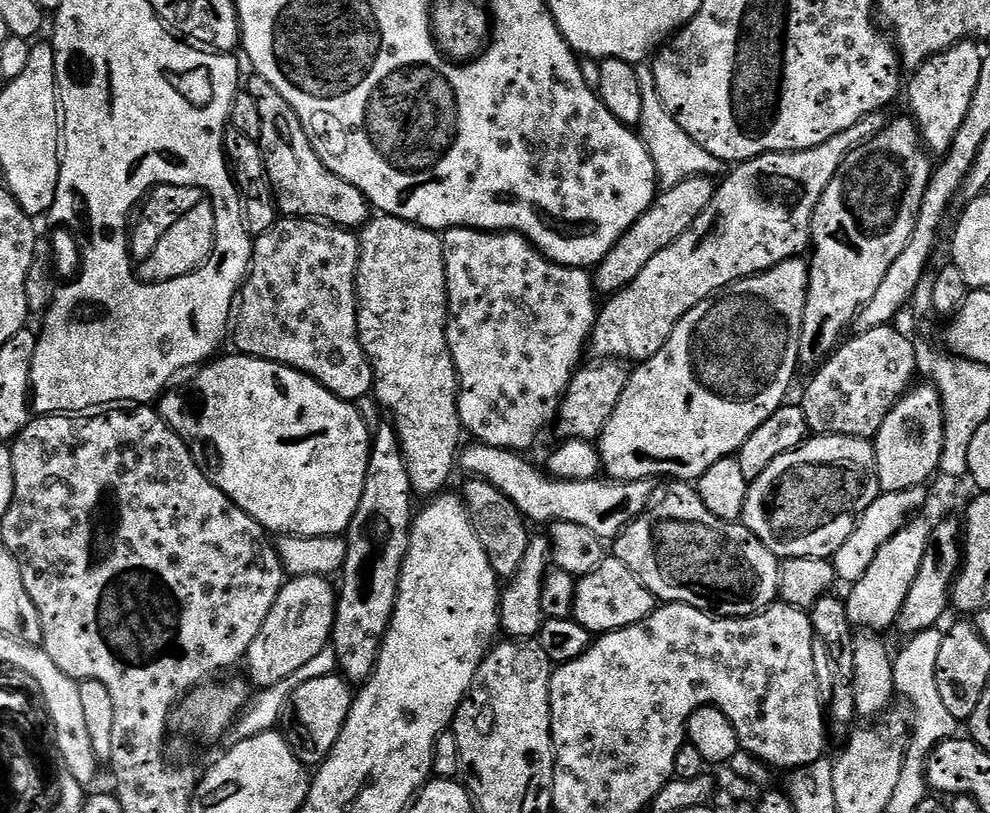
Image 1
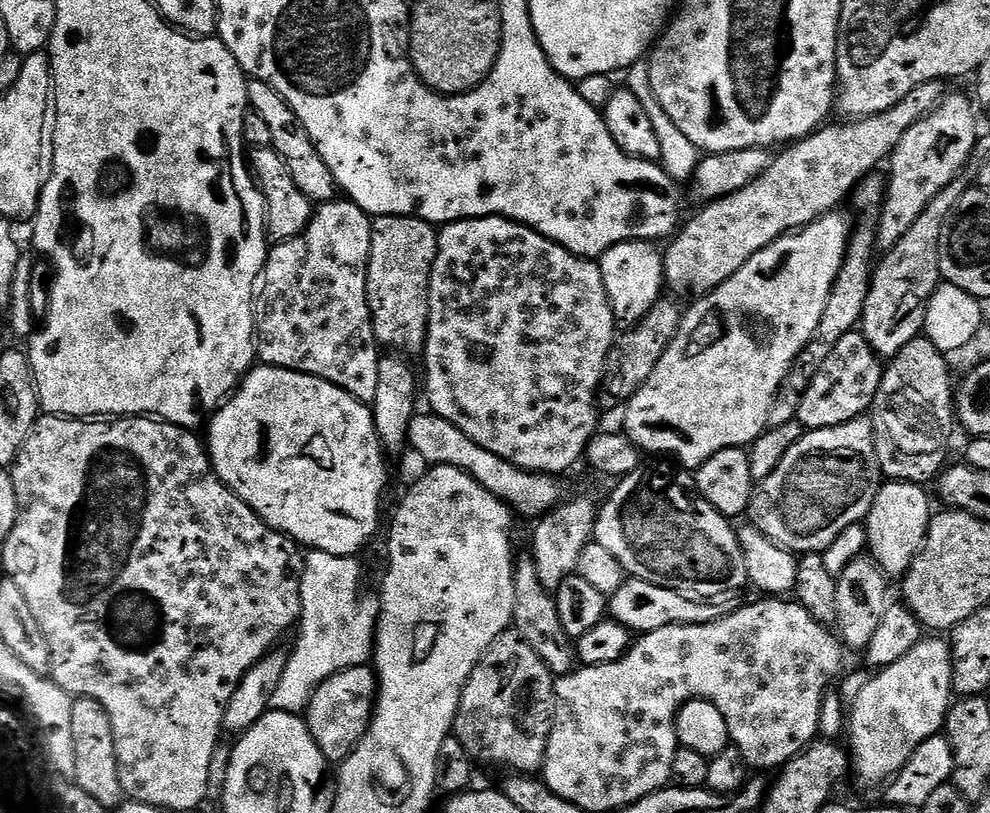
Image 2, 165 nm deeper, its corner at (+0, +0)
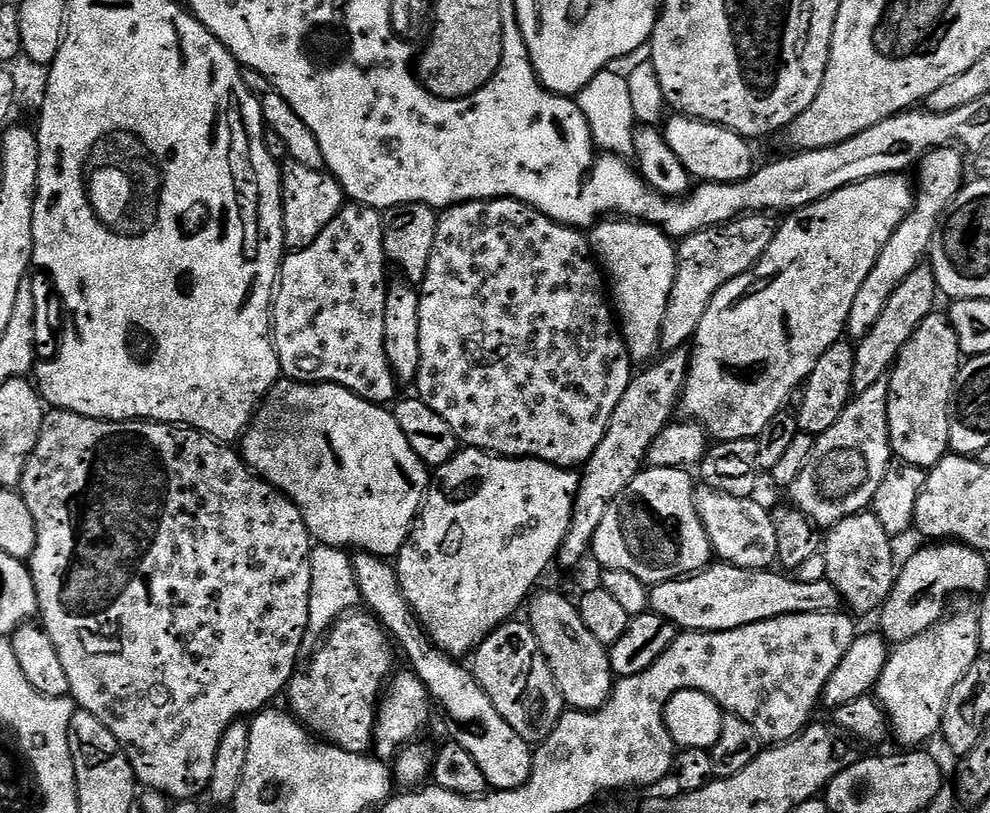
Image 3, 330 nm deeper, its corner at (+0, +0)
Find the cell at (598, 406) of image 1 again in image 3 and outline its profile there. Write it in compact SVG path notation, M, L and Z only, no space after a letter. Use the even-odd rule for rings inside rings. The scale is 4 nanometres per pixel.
M768 214L739 216L725 224L695 232L679 241L676 248L676 273L666 318L662 322L660 352L667 354L693 343L702 316L712 299L734 278L746 274L766 254L774 242L777 221Z

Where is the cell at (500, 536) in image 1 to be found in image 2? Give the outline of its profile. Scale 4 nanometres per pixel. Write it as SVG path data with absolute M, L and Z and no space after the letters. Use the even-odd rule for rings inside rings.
M524 554L516 561L514 578L514 630L542 658L542 662L551 670L553 677L568 676L578 667L576 645L570 634L566 634L561 619L558 618L558 606L555 595L538 578L538 566L534 566L531 554Z

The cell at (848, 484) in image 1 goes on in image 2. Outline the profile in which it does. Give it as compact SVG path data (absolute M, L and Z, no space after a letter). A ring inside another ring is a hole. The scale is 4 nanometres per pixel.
M871 419L851 420L833 428L814 428L805 431L803 438L790 446L786 458L778 462L778 470L774 470L770 478L759 481L758 487L752 493L751 523L769 540L793 554L823 554L832 545L834 538L838 538L838 534L846 530L846 526L859 524L867 517L881 483L882 473Z

